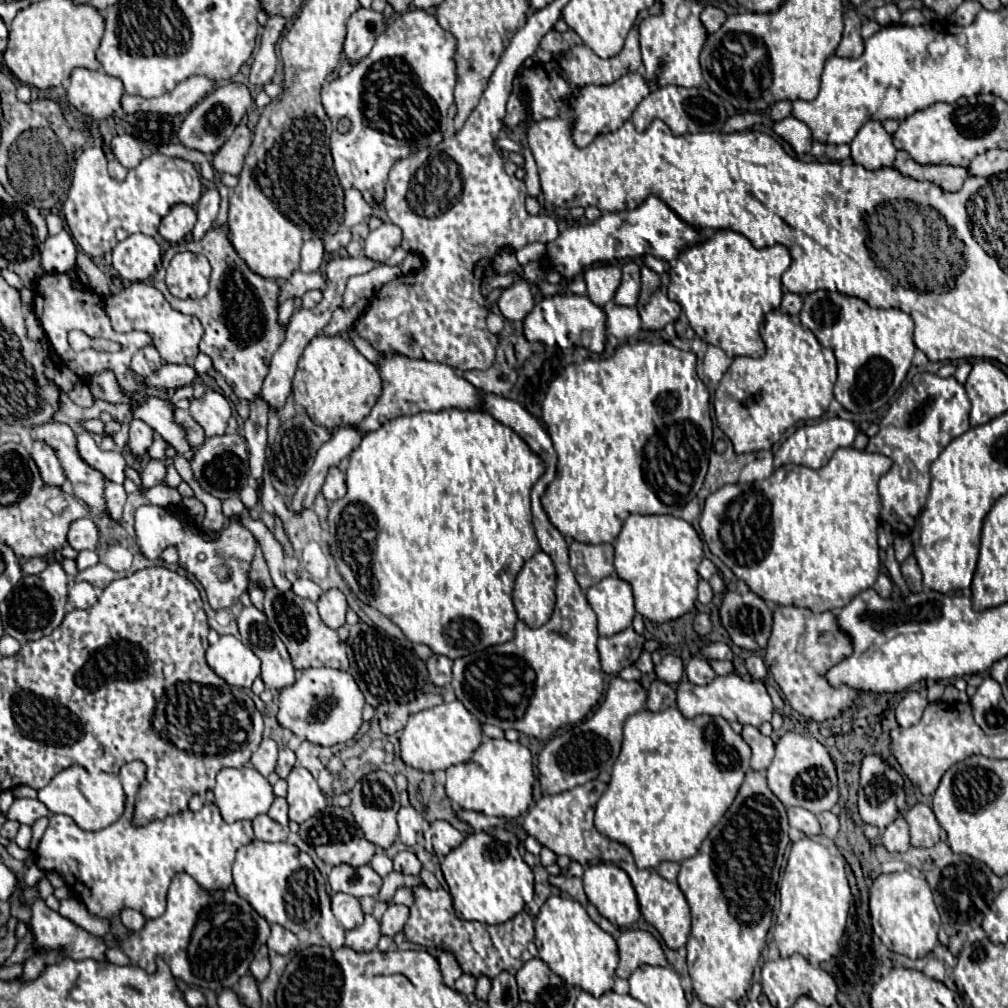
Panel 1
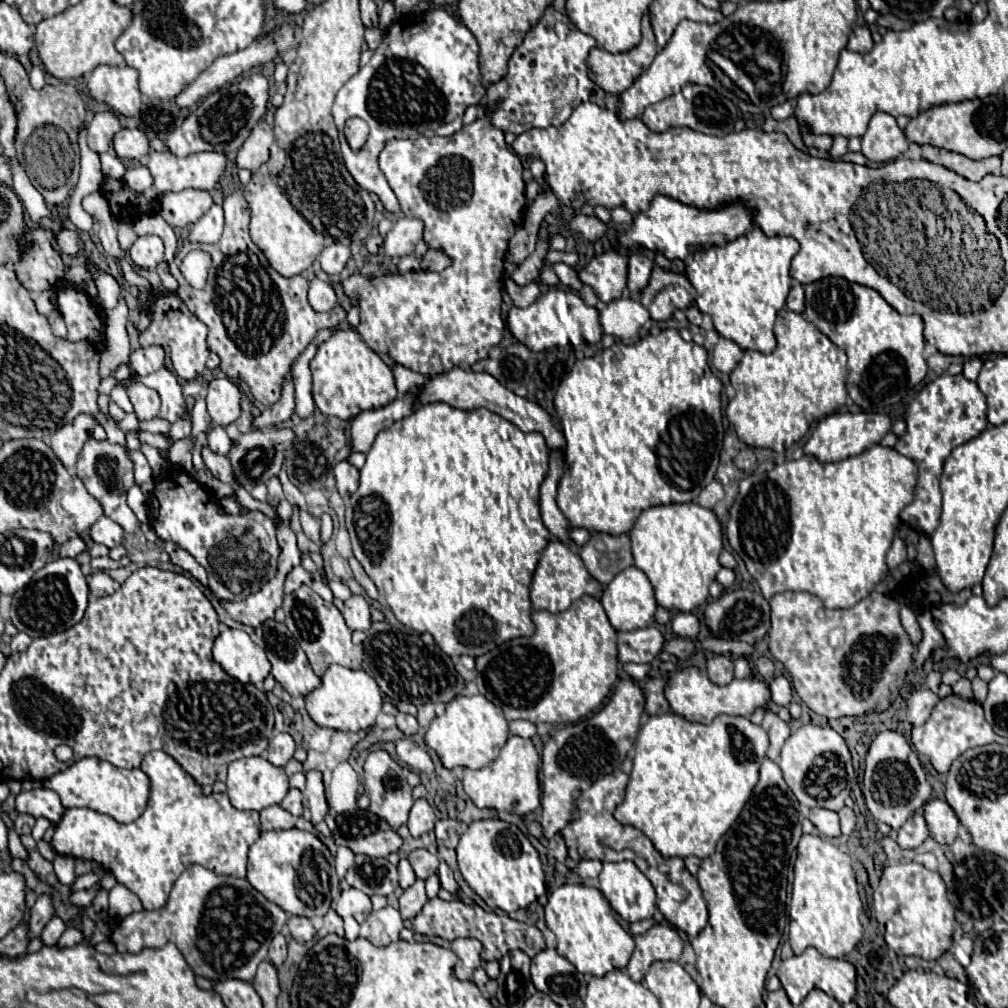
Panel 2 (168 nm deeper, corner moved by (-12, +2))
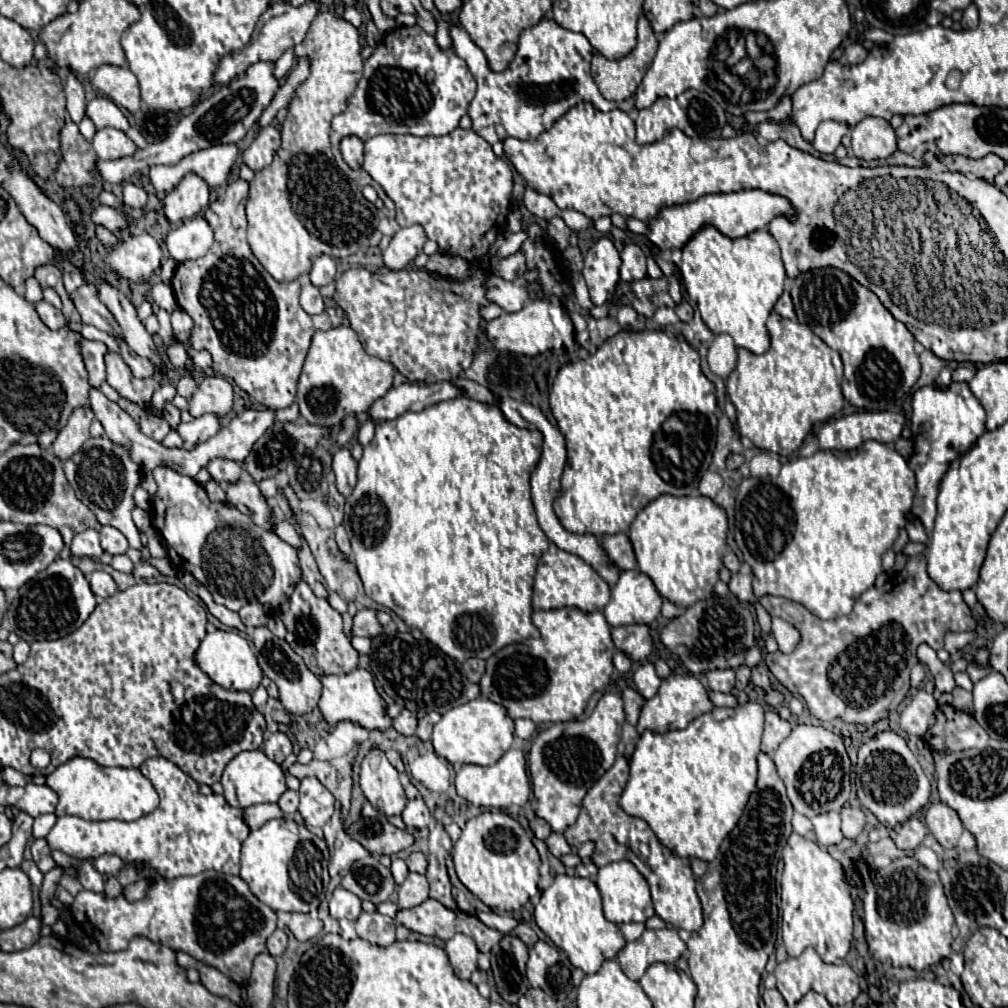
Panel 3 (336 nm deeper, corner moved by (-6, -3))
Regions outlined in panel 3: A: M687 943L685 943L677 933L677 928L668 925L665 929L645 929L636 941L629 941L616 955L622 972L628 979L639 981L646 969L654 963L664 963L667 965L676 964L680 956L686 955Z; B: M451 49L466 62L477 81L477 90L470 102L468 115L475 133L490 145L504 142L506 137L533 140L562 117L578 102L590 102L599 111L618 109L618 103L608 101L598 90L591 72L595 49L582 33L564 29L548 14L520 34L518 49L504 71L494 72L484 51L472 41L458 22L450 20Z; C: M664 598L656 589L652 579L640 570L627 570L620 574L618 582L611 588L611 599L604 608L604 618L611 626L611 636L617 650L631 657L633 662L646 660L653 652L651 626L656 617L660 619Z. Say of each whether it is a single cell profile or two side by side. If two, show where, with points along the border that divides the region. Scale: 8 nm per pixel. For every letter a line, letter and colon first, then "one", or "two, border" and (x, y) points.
A: one
B: one
C: two, border (650, 626), (643, 622), (633, 622), (611, 628)

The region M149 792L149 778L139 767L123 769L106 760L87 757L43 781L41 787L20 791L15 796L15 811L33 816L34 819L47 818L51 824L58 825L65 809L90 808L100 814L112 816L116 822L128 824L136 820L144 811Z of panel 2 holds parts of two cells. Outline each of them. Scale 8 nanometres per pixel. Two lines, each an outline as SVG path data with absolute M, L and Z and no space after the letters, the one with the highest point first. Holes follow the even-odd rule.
M95 757L78 760L70 768L43 781L42 786L58 794L64 809L90 808L100 814L112 816L116 822L122 824L128 824L142 814L150 792L149 778L139 767L118 768Z
M41 786L30 791L20 791L15 796L15 811L33 816L34 819L47 818L51 824L58 825L65 809L56 792Z

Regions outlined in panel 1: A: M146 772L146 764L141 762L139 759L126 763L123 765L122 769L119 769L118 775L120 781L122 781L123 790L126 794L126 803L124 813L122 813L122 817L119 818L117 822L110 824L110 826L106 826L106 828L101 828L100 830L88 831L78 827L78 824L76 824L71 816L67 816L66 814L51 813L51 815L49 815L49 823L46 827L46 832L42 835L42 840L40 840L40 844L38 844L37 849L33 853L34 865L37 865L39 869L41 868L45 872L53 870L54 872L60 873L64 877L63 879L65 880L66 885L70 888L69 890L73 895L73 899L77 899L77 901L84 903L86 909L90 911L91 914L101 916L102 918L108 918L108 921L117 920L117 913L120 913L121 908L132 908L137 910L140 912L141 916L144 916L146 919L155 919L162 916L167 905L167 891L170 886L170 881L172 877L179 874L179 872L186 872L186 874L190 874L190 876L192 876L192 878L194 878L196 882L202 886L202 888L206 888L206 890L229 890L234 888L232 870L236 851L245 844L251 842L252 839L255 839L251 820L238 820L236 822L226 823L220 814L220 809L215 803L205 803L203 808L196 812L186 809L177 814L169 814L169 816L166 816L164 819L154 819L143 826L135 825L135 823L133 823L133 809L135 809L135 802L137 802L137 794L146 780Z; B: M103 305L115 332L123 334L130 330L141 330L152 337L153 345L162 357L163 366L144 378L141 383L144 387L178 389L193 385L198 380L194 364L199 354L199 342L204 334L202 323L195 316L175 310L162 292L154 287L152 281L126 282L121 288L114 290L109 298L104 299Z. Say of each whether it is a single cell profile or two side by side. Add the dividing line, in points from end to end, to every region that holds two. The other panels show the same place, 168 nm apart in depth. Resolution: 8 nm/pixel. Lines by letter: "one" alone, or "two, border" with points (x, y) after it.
A: one
B: two, border (163, 363), (186, 364), (193, 367)

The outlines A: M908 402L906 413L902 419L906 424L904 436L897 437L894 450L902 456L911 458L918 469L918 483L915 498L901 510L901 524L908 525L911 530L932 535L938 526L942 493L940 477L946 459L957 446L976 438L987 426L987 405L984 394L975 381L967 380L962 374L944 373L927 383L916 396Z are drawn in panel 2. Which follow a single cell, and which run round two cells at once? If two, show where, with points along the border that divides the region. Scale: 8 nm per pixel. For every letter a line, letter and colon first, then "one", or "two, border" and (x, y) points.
A: one

